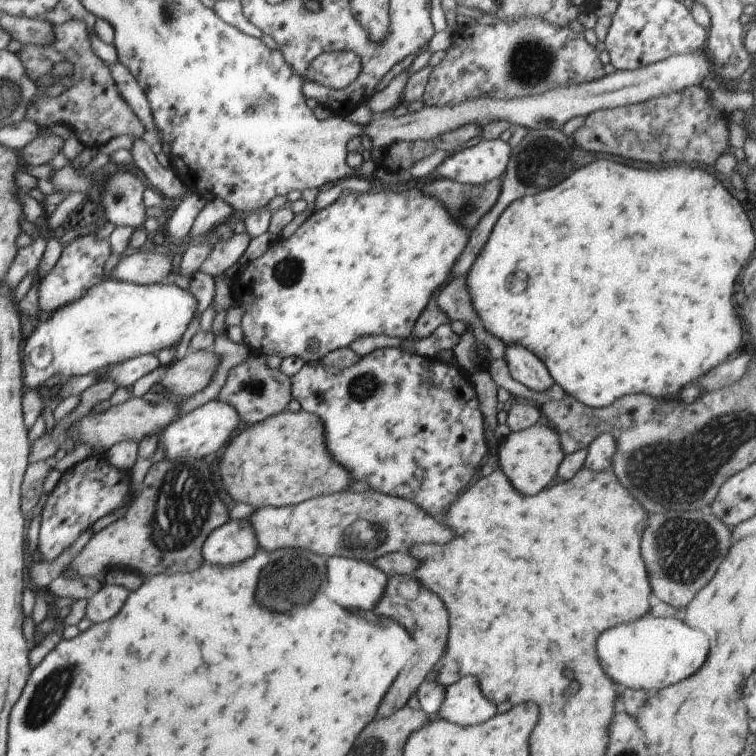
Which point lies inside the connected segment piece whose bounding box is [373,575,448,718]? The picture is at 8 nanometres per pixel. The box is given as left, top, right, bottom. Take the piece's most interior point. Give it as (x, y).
(425, 617)

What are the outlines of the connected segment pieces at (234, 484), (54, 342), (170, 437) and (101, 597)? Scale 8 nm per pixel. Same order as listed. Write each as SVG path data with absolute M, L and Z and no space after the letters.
M308 411L281 412L247 425L230 442L222 460L220 474L226 492L236 502L258 506L284 506L308 498L348 490L354 478L340 466L326 448L322 420Z
M104 278L102 284L88 288L88 292L62 308L52 316L41 317L25 346L25 383L30 390L43 385L52 376L62 376L63 381L72 376L96 373L106 366L112 366L137 356L154 356L165 348L178 345L189 324L197 315L198 300L188 290L171 281L151 285L137 285L118 279Z
M218 399L211 400L190 410L188 414L181 414L174 422L166 426L158 436L160 446L168 460L176 460L182 456L203 459L208 454L214 454L218 448L222 448L230 440L232 432L241 421L238 412L232 406Z
M103 585L87 600L85 617L93 623L110 620L112 616L116 616L122 610L128 596L130 596L130 591L122 585Z

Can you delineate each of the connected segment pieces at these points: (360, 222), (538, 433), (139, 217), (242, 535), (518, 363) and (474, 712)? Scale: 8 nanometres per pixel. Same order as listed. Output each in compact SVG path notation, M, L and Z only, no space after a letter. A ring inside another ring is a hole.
M420 182L403 187L380 187L366 193L353 190L344 191L333 204L322 210L314 211L292 236L272 241L262 256L248 261L231 280L235 301L244 308L241 320L243 342L248 344L254 353L277 354L280 358L294 356L294 358L302 358L305 364L315 364L326 354L349 347L357 338L370 336L370 334L374 334L374 336L382 334L390 336L390 338L409 338L414 330L416 320L428 306L430 298L440 286L444 286L453 278L452 268L466 248L468 240L470 240L470 233L468 228L464 228L456 220L452 220L452 216L448 214L448 210L444 208L444 204L440 200L436 200L434 196L426 196L422 192Z
M541 421L530 428L510 433L498 445L499 466L510 480L510 484L524 496L538 494L548 484L557 480L558 468L565 454L560 447L560 438L554 427Z
M120 170L100 187L102 206L109 222L133 229L143 227L146 220L143 194L146 188L140 178L131 171Z
M229 520L208 535L202 545L202 558L214 566L232 566L250 558L258 548L256 532L246 520Z
M506 346L504 360L510 369L510 376L530 390L544 392L555 383L542 360L524 346Z
M464 677L458 680L458 682L444 687L444 700L442 700L442 704L440 704L438 716L442 718L442 720L452 722L452 724L472 726L490 720L490 718L498 712L496 706L497 704L492 704L492 701L489 701L484 694L482 694L478 682L474 684L472 677Z

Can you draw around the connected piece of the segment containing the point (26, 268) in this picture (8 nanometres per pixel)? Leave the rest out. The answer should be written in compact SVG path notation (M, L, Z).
M38 238L32 244L18 250L18 258L10 264L10 270L6 273L4 282L6 286L15 288L29 272L35 273L40 261L46 252L46 240Z

